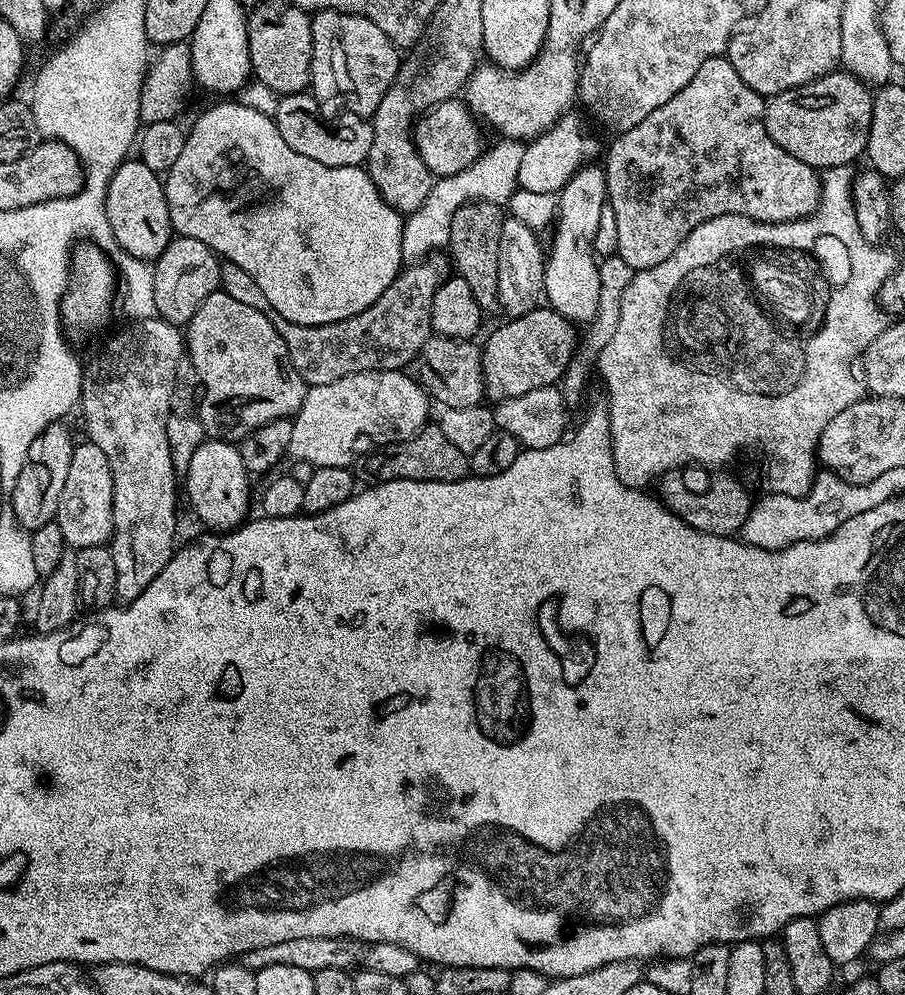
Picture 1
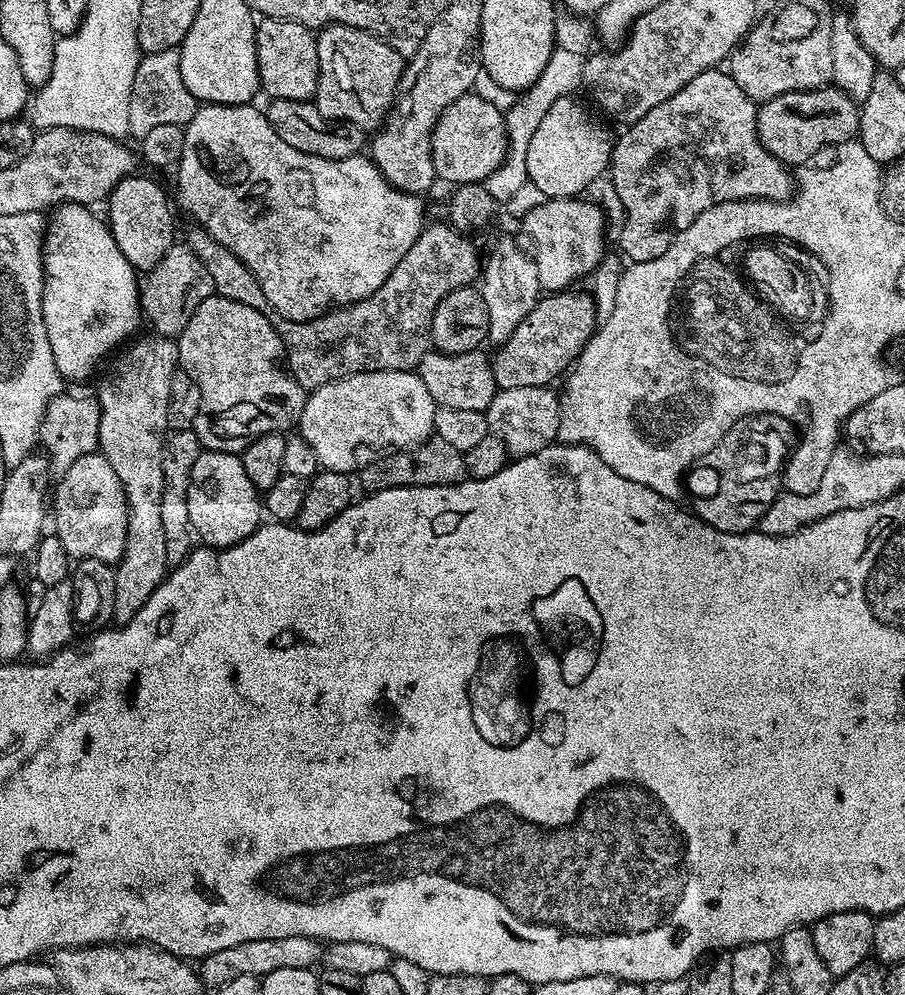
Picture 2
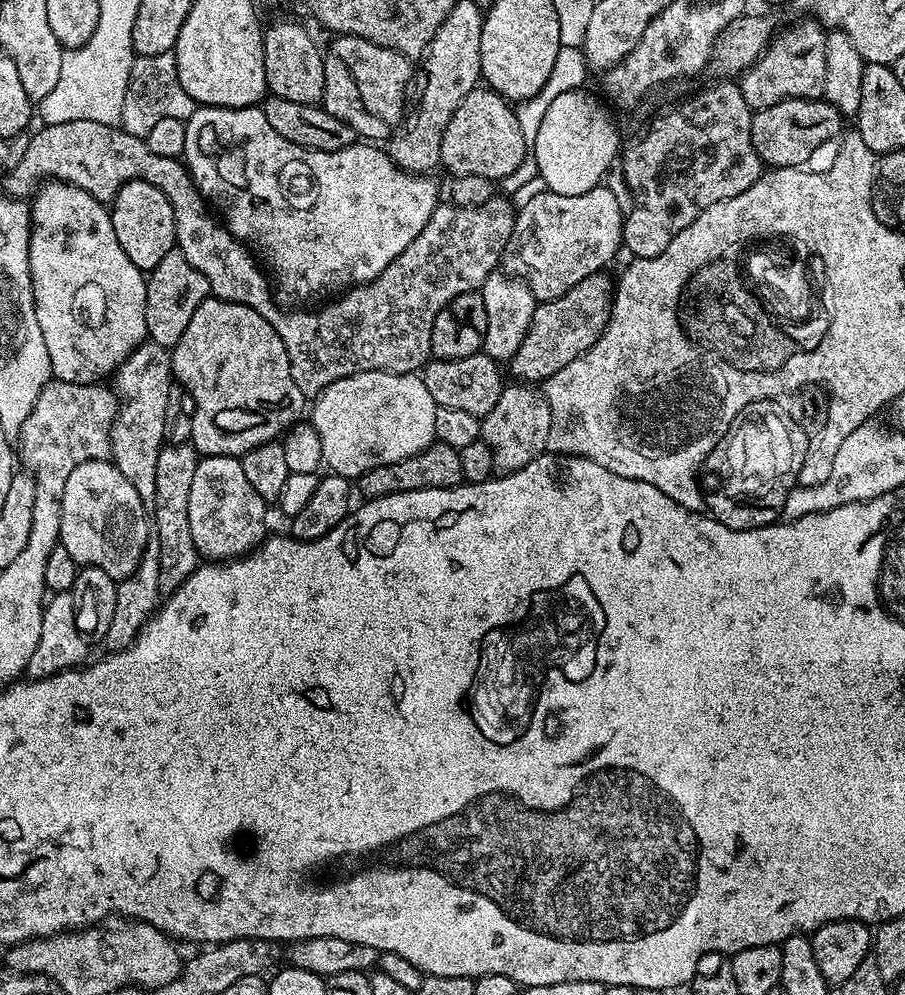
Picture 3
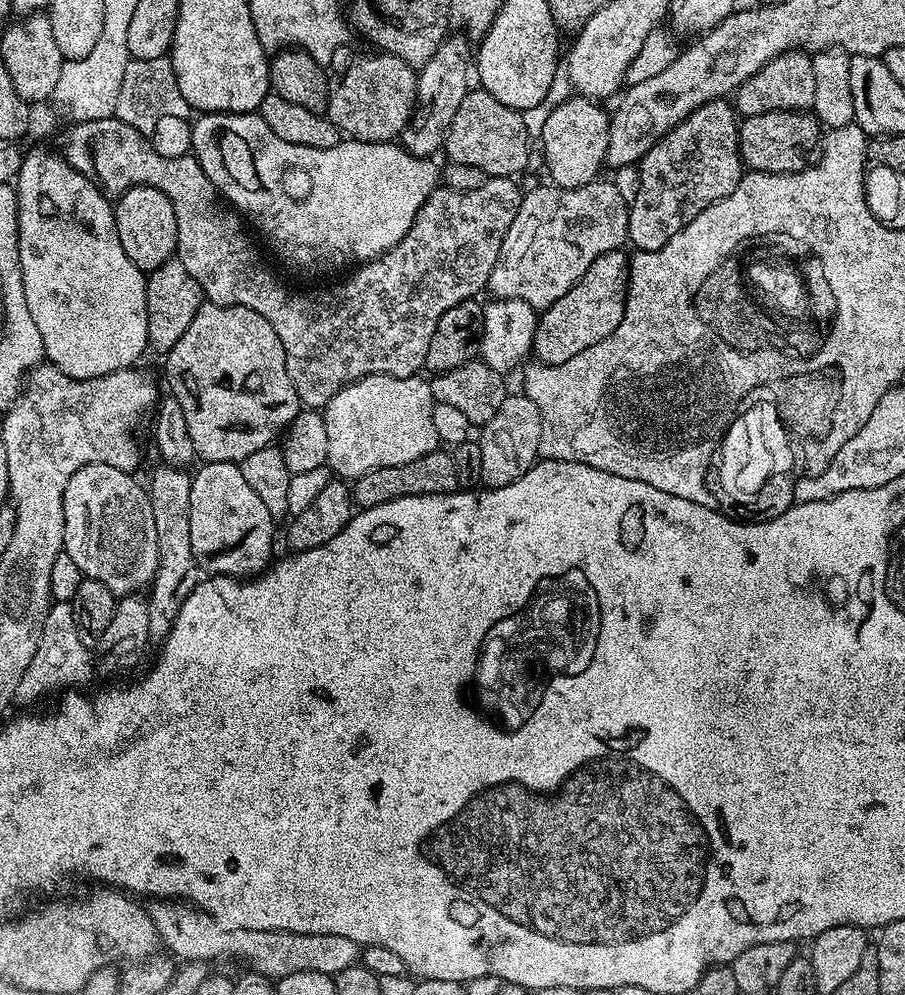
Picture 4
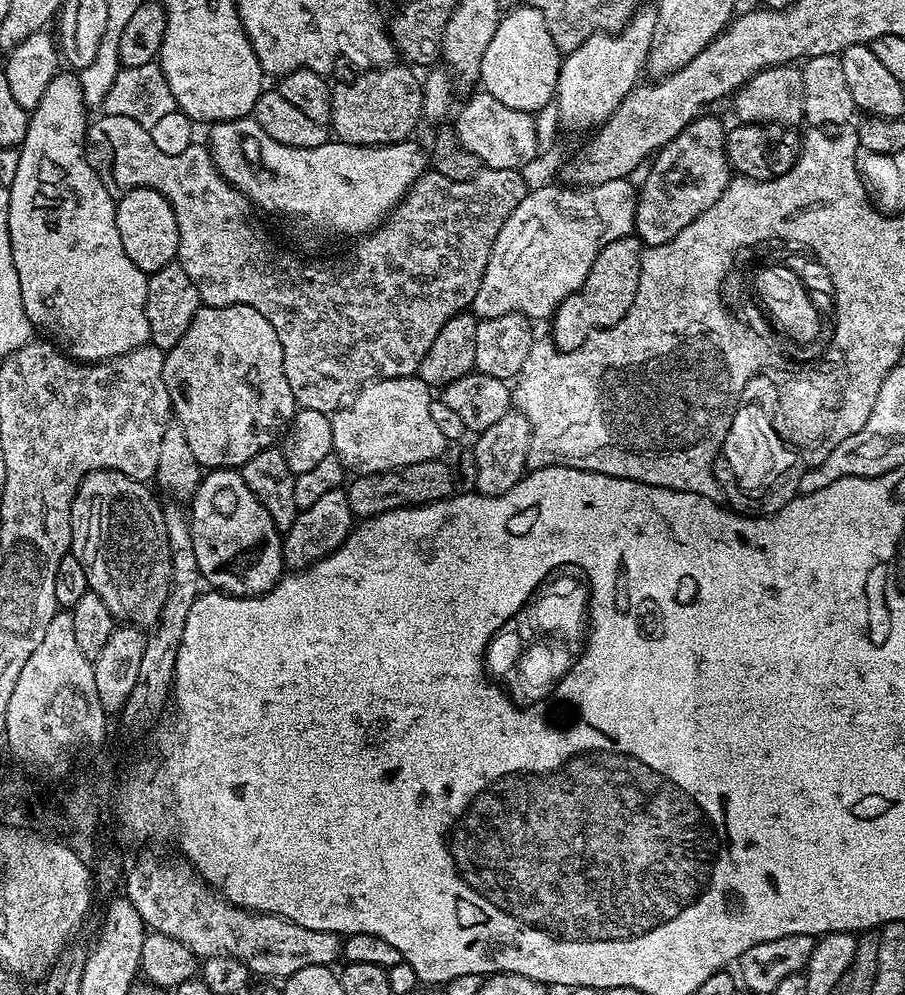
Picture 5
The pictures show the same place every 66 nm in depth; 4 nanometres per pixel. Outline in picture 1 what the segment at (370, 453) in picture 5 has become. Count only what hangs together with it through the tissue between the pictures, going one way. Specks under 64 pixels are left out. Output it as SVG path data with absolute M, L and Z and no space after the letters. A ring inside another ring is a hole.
M404 370L395 372L359 372L346 378L338 378L334 382L311 385L305 391L302 406L296 411L292 420L292 433L288 456L293 461L301 460L310 463L314 468L326 466L355 465L357 456L369 451L370 443L376 446L394 444L398 440L409 440L415 432L429 423L428 404L430 397L415 379L408 377Z

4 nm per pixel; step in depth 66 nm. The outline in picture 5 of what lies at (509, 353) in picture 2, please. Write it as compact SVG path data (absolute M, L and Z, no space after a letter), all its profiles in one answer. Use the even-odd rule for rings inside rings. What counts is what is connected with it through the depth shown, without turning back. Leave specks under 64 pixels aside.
M635 235L618 238L600 251L598 258L594 258L594 266L590 266L590 274L586 274L586 282L567 296L551 316L551 343L560 351L569 352L582 346L593 332L614 326L628 313L634 294L638 294L641 251L642 245Z

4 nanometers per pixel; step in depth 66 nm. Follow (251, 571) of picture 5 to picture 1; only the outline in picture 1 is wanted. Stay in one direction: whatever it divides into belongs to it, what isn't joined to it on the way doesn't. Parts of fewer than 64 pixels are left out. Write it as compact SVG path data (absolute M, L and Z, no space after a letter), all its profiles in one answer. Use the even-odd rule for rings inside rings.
M205 438L194 450L188 471L183 473L182 488L188 491L188 500L196 511L196 516L205 524L205 529L223 534L239 528L249 519L248 499L252 492L248 489L250 474L242 462L242 454L235 443L226 440Z

